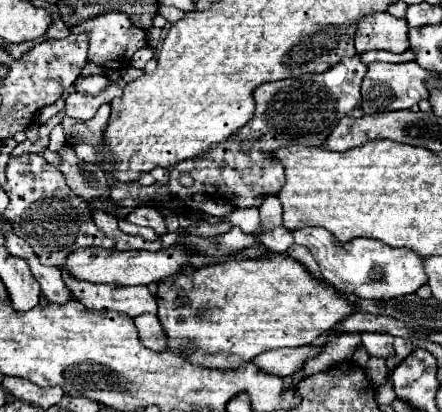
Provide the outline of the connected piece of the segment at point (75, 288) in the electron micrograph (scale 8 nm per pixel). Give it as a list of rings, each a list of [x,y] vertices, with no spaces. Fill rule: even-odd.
[[[66,271],[62,273],[62,279],[74,297],[88,309],[118,311],[130,317],[142,313],[158,313],[158,301],[146,285],[116,287],[112,283],[84,283],[72,279]]]

